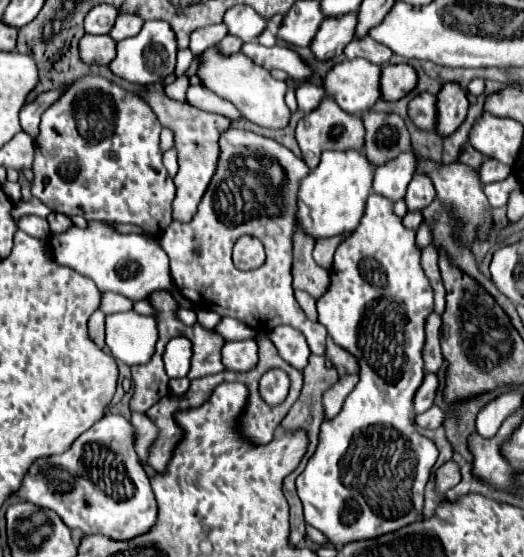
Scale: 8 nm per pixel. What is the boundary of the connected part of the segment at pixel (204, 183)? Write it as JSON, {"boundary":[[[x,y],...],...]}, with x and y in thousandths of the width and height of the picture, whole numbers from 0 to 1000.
{"boundary":[[[290,151],[267,169],[294,194],[309,226],[317,226],[332,237],[344,305],[332,320],[340,345],[328,363],[328,391],[340,399],[363,399],[378,377],[378,366],[382,366],[405,316],[408,316],[408,294],[416,291],[416,237],[424,237],[424,230],[435,230],[439,215],[431,208],[382,197],[359,183],[340,183],[340,180],[321,176],[313,169],[313,151]]]}

